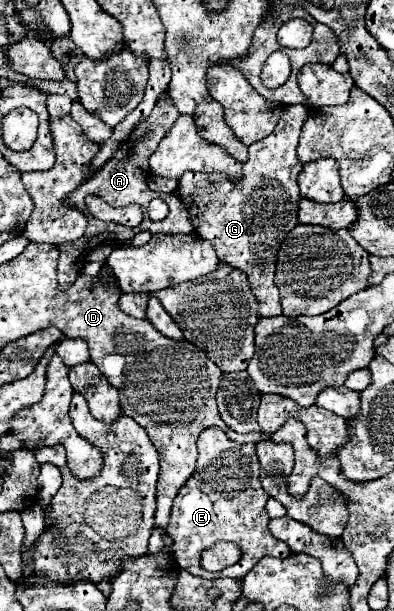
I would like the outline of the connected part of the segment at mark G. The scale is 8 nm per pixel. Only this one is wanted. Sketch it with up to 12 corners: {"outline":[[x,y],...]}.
{"outline":[[288,106],[248,146],[242,178],[184,172],[180,200],[260,316],[280,316],[274,266],[298,224],[298,136]]}

